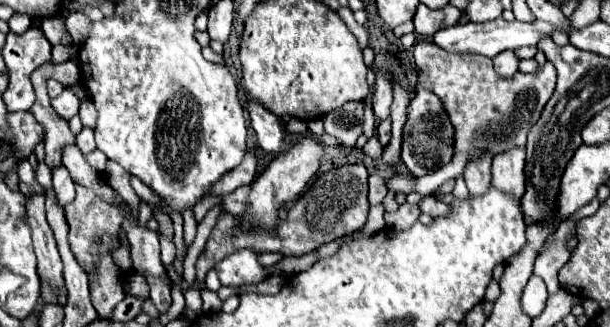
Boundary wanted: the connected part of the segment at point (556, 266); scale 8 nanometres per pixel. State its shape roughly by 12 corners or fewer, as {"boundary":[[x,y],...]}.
{"boundary":[[563,221],[559,243],[539,255],[535,275],[545,281],[549,295],[561,289],[557,273],[571,257],[565,239],[573,223]]}

